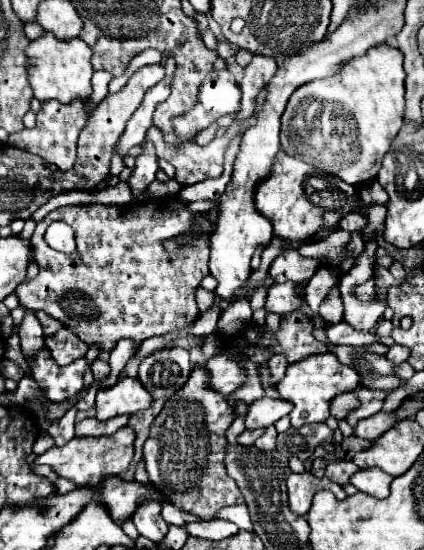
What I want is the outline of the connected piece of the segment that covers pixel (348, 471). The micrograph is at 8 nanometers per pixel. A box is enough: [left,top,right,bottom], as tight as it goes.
[325,461,359,485]

